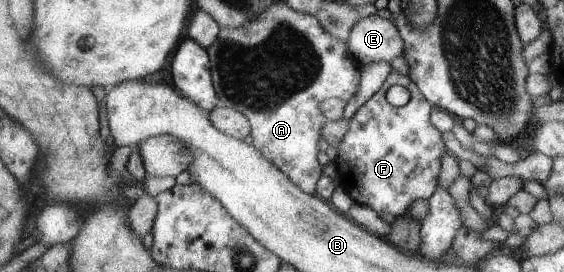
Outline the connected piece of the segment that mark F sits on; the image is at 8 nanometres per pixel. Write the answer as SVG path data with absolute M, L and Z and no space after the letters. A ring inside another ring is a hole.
M391 71L378 91L359 107L349 124L349 131L337 149L338 157L335 160L339 173L339 186L347 191L354 202L369 206L377 213L388 212L395 217L402 217L408 214L409 207L416 200L433 196L438 187L442 156L449 152L443 143L442 132L439 132L430 121L433 107L428 100L425 100L409 75L396 71ZM393 84L400 84L409 90L410 98L404 106L393 106L385 98L387 90Z

